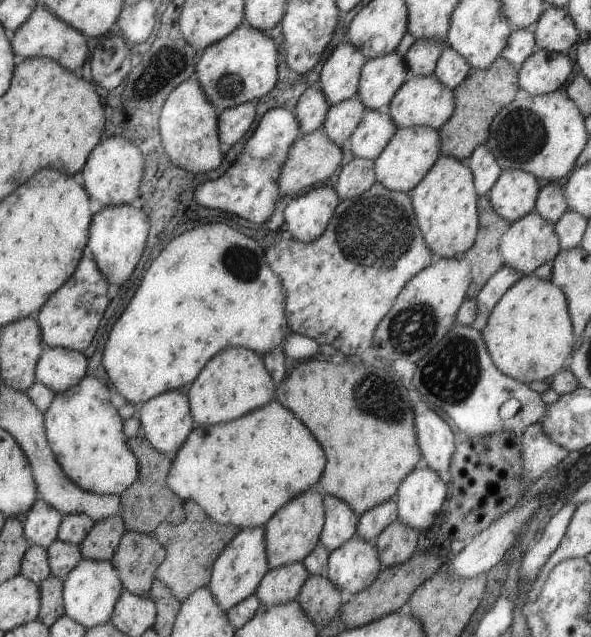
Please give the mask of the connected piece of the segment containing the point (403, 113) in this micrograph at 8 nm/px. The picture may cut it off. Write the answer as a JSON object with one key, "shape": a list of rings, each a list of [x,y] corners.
{"shape":[[[434,74],[409,75],[408,79],[400,85],[396,94],[390,99],[385,111],[390,115],[397,128],[422,125],[437,130],[448,120],[449,116],[452,116],[454,107],[453,90],[445,87]]]}

